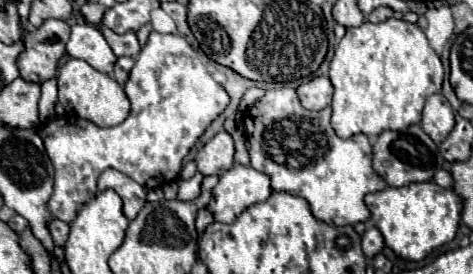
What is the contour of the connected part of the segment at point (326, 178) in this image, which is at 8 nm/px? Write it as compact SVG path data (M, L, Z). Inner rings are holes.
M284 86L280 90L268 90L264 98L246 112L244 128L250 142L252 166L260 172L270 174L272 190L300 194L300 198L308 200L312 214L316 218L322 218L324 222L330 222L332 226L346 226L346 224L354 226L358 222L370 220L370 210L364 204L364 196L368 192L384 190L386 182L378 178L378 174L372 168L372 146L368 136L356 134L354 138L348 140L338 138L330 126L330 108L310 112L300 104L296 90Z

